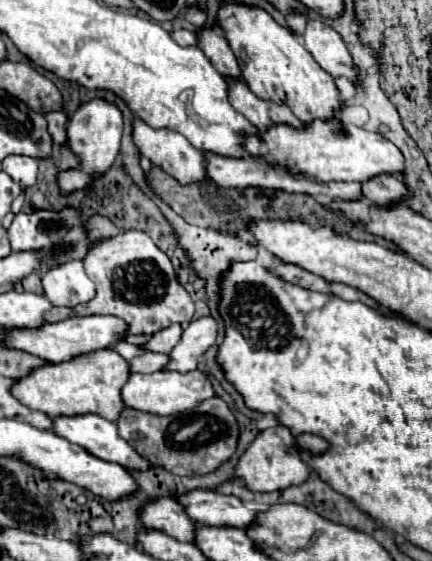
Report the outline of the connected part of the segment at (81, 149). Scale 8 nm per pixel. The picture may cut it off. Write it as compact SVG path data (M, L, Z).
M94 98L94 100L80 104L80 108L72 114L70 124L68 124L68 144L70 144L70 150L80 158L80 168L58 174L58 186L62 192L86 188L94 178L102 176L112 166L120 150L122 128L124 128L124 120L116 104L104 98Z

